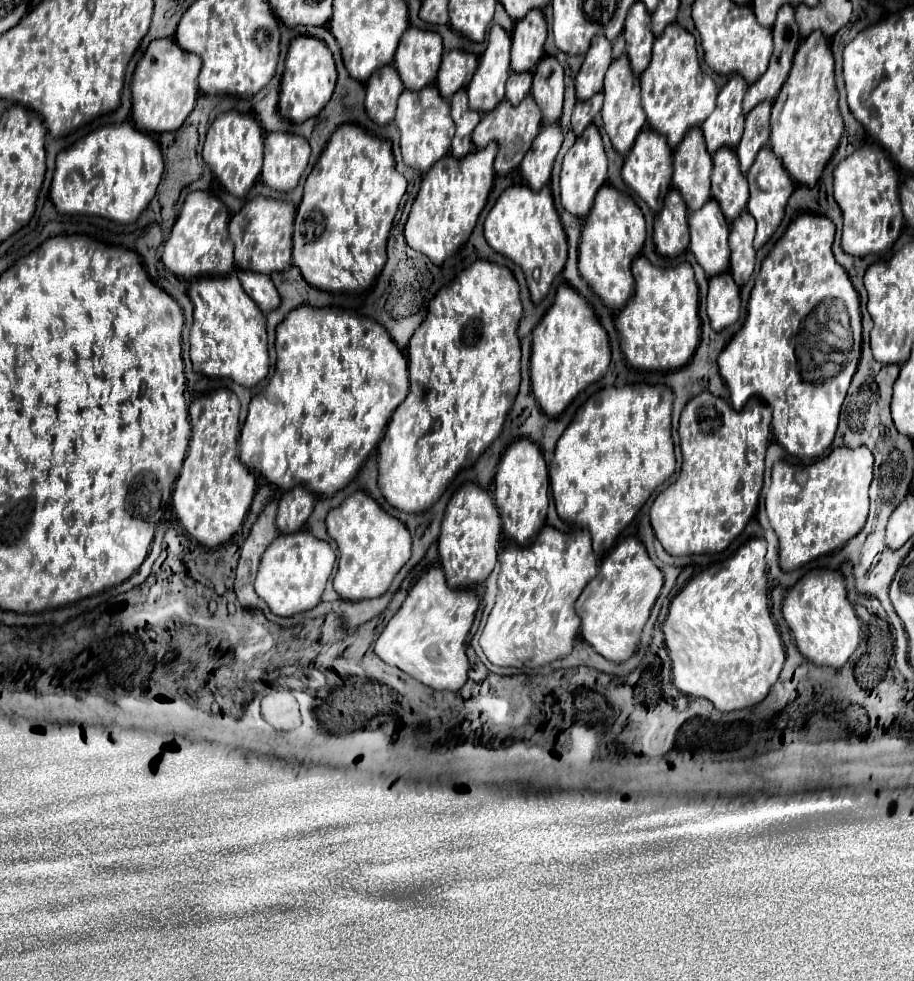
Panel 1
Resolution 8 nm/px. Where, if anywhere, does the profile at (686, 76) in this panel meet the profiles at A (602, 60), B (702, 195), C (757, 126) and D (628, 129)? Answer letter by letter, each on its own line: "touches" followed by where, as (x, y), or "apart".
A: apart
B: touches (684, 134)
C: apart
D: touches (641, 101)

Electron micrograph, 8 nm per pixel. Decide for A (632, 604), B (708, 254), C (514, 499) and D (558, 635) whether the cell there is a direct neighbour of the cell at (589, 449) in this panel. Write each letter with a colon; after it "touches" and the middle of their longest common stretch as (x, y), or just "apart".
A: touches (611, 549)
B: apart
C: touches (548, 476)
D: touches (590, 539)

